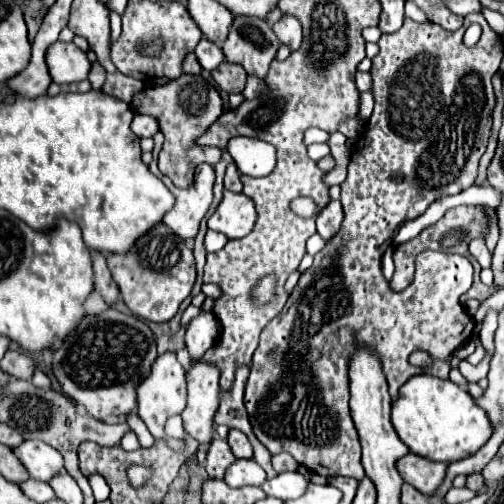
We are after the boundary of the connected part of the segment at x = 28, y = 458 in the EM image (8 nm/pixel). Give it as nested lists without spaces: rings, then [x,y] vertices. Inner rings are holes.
[[[25,440],[13,448],[13,452],[35,480],[47,482],[51,476],[63,470],[63,456],[41,440]]]

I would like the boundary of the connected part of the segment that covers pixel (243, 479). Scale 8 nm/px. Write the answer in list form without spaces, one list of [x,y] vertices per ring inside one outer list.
[[[237,460],[225,472],[225,482],[231,488],[241,486],[261,486],[265,482],[265,470],[255,460]]]

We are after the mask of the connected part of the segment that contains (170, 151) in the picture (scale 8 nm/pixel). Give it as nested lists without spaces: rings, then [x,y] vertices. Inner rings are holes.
[[[181,74],[169,84],[145,88],[137,96],[133,96],[131,106],[137,114],[149,114],[159,122],[159,130],[165,136],[165,144],[159,152],[159,170],[161,174],[169,176],[177,188],[187,188],[193,184],[193,170],[197,164],[219,162],[219,158],[215,158],[211,150],[193,146],[193,140],[201,136],[223,112],[223,100],[219,92],[203,76]]]

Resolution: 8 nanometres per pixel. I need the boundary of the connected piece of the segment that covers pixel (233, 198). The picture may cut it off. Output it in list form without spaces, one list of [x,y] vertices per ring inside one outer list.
[[[229,190],[223,192],[221,204],[207,220],[211,230],[217,230],[231,240],[245,238],[253,230],[255,222],[257,222],[257,212],[253,200],[245,194],[235,194]]]

